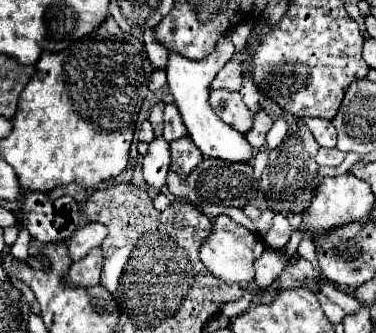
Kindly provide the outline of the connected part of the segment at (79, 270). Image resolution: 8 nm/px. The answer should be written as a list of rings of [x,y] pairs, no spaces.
[[[96,247],[84,259],[72,263],[62,281],[64,285],[72,287],[94,287],[100,283],[100,273],[102,273],[102,251],[100,247]]]

